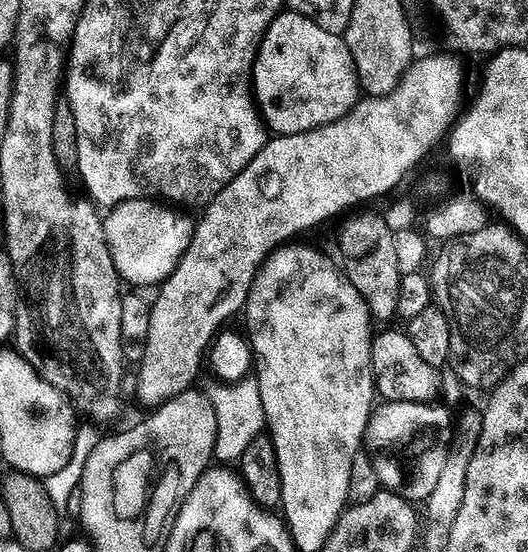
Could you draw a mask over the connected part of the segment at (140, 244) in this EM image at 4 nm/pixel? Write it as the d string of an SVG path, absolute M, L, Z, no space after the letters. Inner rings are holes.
M153 198L125 200L106 211L103 218L105 240L109 244L113 264L124 283L132 282L135 288L154 287L162 284L173 268L177 268L195 231L193 218L182 212L187 213L179 208L172 209L170 205Z

